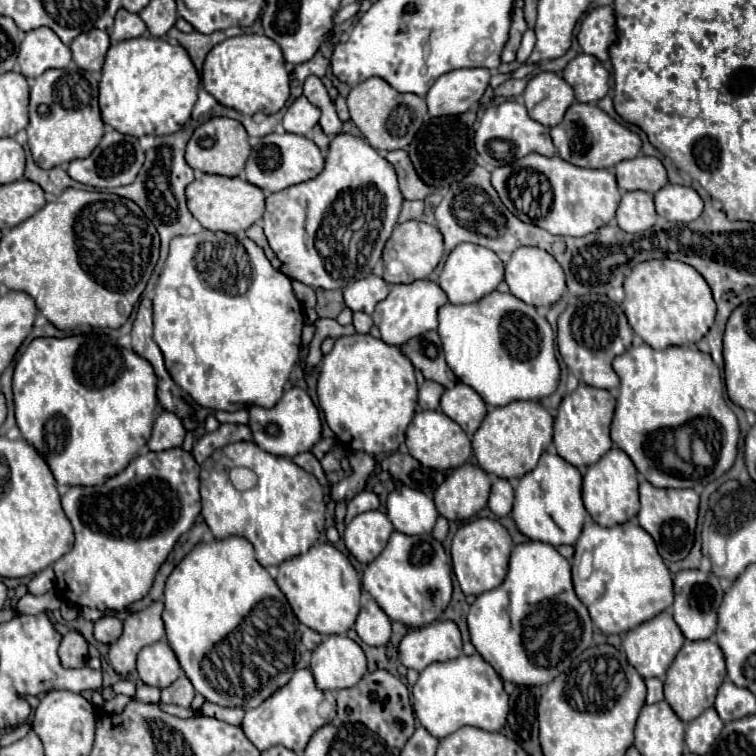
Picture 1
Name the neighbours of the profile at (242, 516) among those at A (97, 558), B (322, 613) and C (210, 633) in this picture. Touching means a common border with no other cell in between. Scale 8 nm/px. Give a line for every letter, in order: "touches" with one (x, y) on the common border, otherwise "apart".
A: touches (199, 489)
B: touches (299, 554)
C: touches (249, 542)

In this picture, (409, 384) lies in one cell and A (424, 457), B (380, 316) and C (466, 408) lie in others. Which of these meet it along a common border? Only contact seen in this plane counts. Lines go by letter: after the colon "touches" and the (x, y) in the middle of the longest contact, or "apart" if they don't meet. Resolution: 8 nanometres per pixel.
A: touches (407, 426)
B: touches (388, 342)
C: apart

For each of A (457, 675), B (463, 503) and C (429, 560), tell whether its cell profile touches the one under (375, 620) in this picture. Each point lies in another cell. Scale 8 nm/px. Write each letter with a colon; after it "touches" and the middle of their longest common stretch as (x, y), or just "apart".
A: apart
B: apart
C: touches (381, 606)

